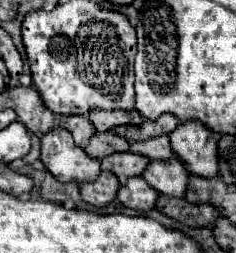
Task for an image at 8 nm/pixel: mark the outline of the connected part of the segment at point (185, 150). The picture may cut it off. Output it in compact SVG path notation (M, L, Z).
M200 121L180 123L170 133L174 155L186 165L192 175L216 177L218 175L218 139Z

